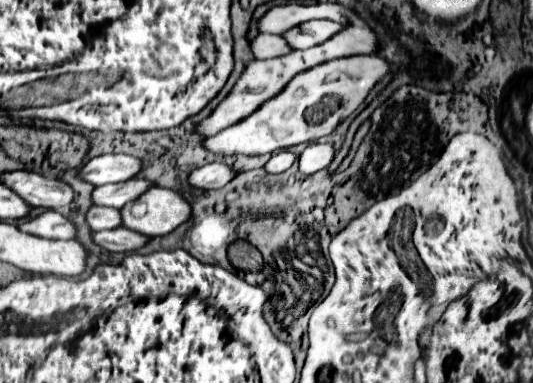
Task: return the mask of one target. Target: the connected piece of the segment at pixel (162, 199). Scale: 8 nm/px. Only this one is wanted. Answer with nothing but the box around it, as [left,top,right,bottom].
[122,187,192,237]

